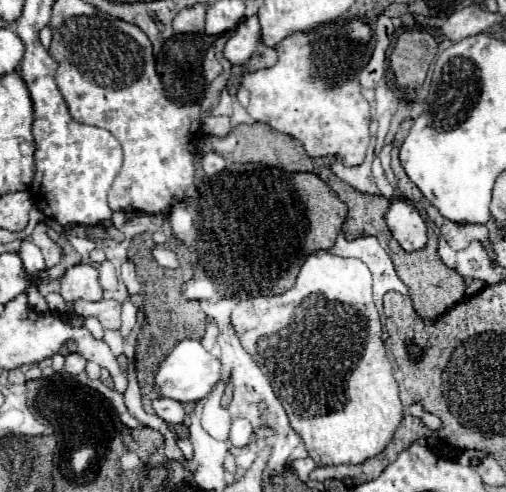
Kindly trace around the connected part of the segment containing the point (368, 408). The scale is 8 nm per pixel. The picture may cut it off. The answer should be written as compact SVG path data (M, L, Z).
M346 219L342 233L328 250L330 254L320 250L306 258L298 272L296 284L290 290L278 296L246 298L238 302L230 314L232 328L236 330L242 348L252 354L264 374L268 374L272 388L278 392L278 398L288 414L290 426L304 440L308 456L316 462L316 466L362 464L364 460L380 454L392 440L404 410L392 376L392 364L384 352L378 312L383 313L382 298L388 290L396 290L409 297L410 290L396 276L388 252L378 244L382 240L370 236L370 230L364 234L362 226L356 228L356 224Z

